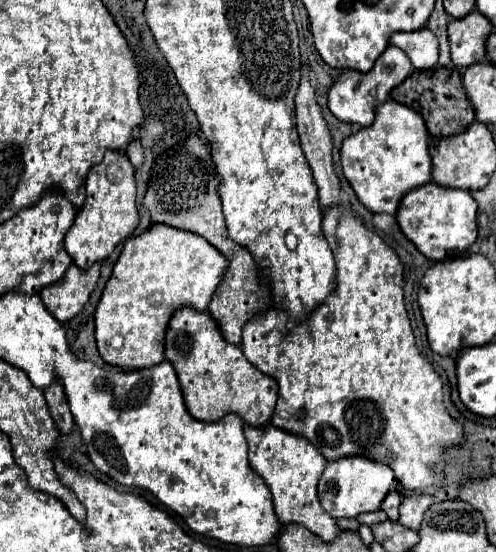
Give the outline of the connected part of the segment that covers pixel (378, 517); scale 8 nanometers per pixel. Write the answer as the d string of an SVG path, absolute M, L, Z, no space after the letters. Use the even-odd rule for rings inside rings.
M377 510L377 512L365 512L361 516L357 516L359 524L367 524L367 526L373 526L373 524L379 524L379 522L385 522L387 516L383 510Z

